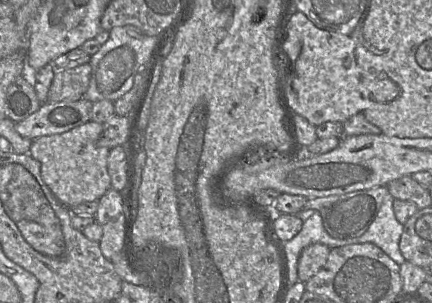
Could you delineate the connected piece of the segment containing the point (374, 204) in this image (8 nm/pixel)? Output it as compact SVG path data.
M379 186L346 194L307 199L302 210L318 211L326 232L333 238L346 240L360 237L366 232L387 195L391 195L387 187Z

